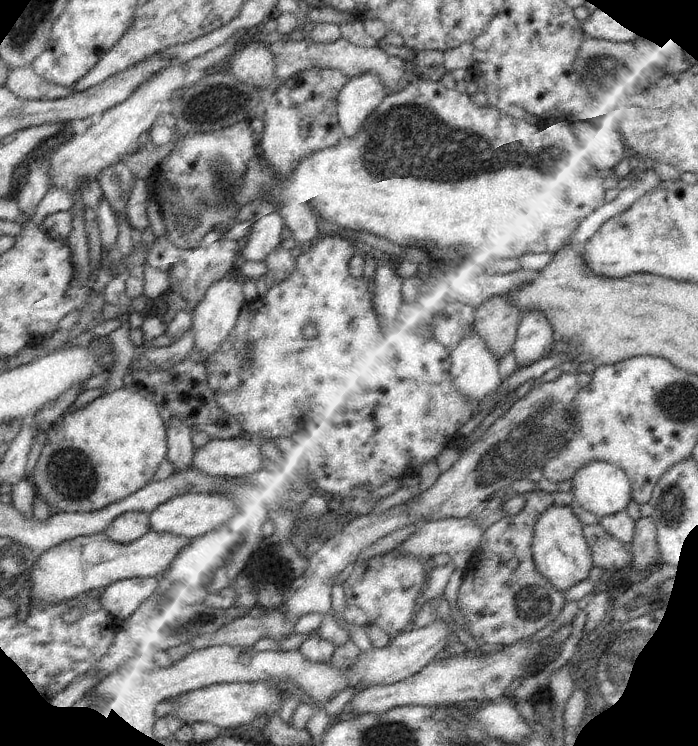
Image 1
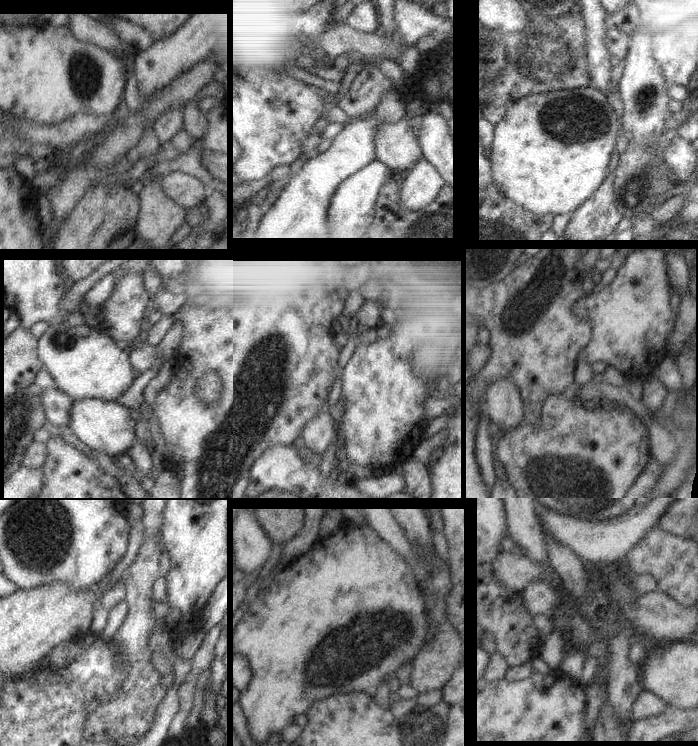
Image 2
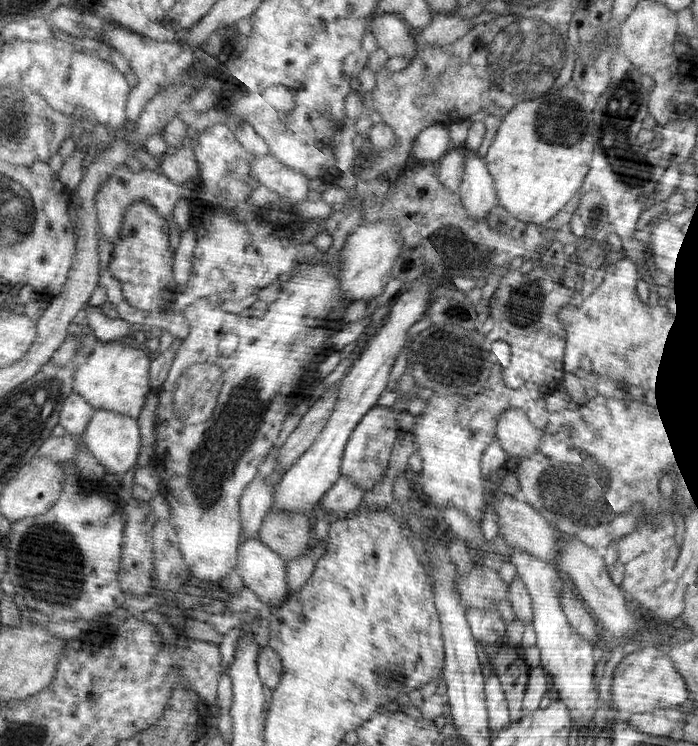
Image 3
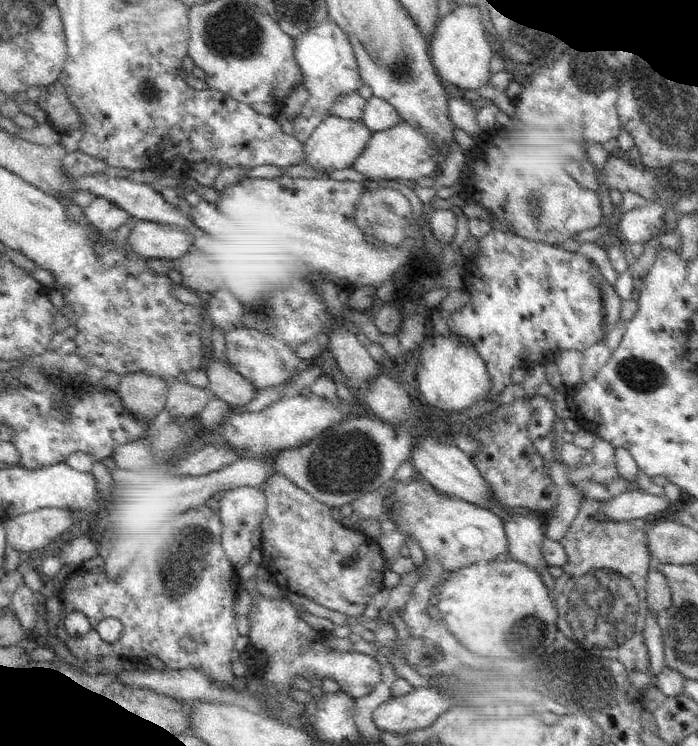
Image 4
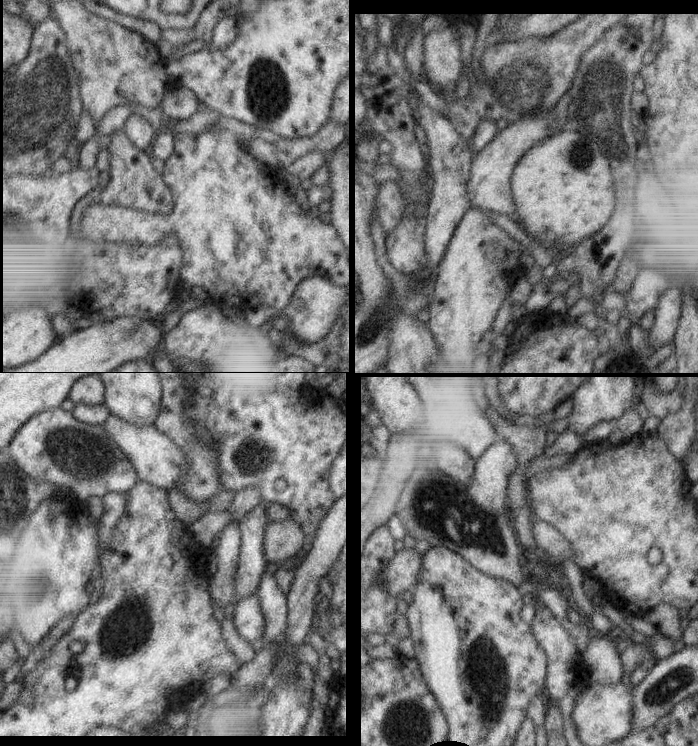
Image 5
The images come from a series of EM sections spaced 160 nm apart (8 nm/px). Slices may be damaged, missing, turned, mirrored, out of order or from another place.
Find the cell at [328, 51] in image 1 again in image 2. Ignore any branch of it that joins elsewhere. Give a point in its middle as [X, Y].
[431, 668]

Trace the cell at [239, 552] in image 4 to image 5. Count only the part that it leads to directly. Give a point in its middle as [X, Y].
[472, 520]

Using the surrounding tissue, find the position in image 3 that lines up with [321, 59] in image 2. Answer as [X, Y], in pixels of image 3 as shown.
[336, 55]

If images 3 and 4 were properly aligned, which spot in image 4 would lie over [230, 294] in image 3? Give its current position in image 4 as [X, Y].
[482, 265]

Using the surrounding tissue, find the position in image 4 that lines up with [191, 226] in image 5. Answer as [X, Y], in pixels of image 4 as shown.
[537, 251]

